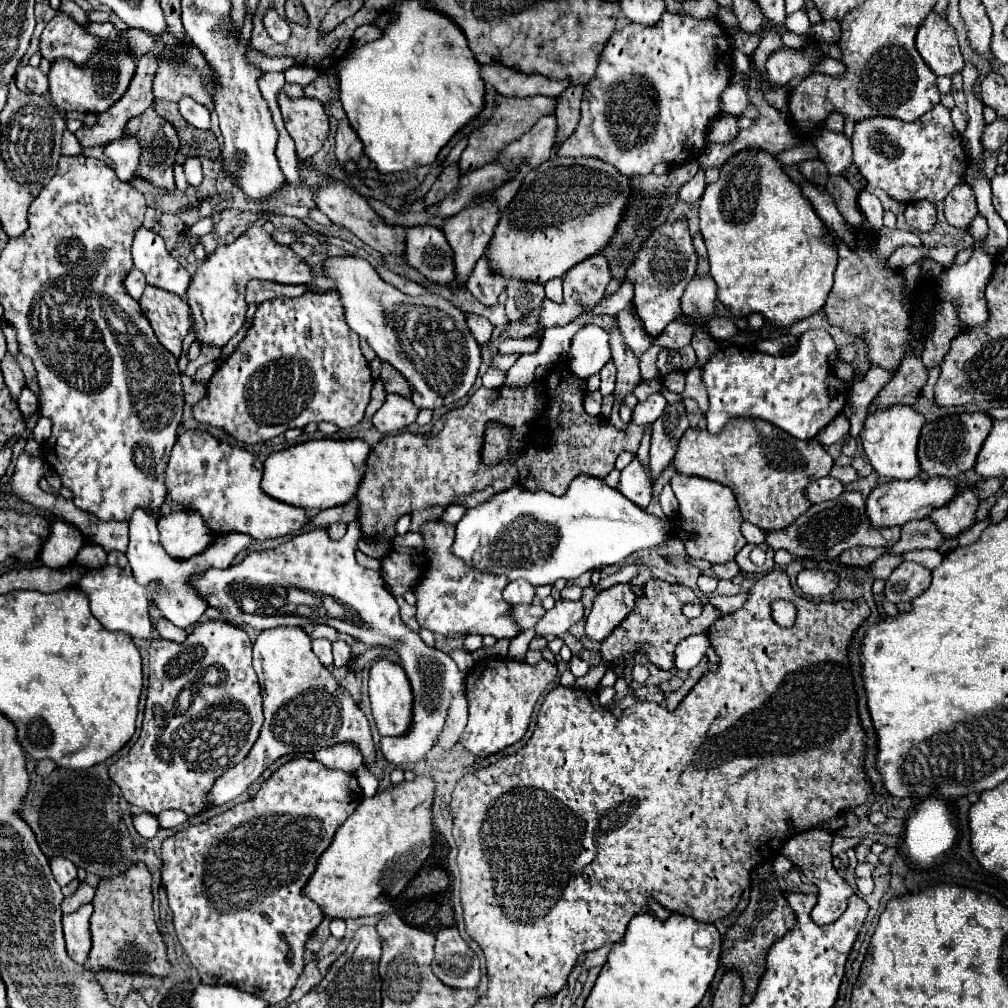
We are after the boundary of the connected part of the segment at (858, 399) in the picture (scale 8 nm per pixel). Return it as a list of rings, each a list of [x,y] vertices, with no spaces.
[[[874,364],[863,380],[853,382],[848,392],[848,403],[853,409],[852,416],[849,419],[851,437],[859,438],[867,416],[868,406],[892,376],[894,376],[894,372]]]

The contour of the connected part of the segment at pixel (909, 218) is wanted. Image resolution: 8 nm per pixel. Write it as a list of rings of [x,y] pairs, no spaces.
[[[920,200],[916,204],[908,204],[904,216],[906,216],[906,222],[912,228],[930,230],[936,222],[936,208],[934,208],[934,204],[930,204],[926,200]]]

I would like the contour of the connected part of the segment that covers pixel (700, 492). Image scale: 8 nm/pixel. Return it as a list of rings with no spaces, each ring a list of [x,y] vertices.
[[[676,472],[670,480],[670,486],[680,504],[680,526],[676,526],[678,538],[686,544],[686,550],[692,558],[702,558],[712,564],[724,564],[734,560],[738,550],[746,544],[740,524],[744,522],[732,490],[724,484],[710,480],[700,480],[700,476],[680,476]]]

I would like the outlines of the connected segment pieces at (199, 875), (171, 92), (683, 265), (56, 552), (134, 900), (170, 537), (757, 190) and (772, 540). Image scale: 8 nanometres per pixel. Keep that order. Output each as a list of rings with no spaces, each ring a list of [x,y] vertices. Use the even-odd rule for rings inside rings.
[[[292,758],[248,802],[236,804],[202,824],[188,826],[162,842],[162,886],[168,892],[174,930],[204,984],[232,984],[256,996],[262,992],[262,1000],[268,1004],[290,996],[304,968],[304,944],[324,918],[320,908],[302,896],[302,888],[320,854],[330,846],[334,832],[360,800],[362,794],[354,774],[330,770],[318,760]],[[262,914],[268,914],[270,920],[264,920]],[[280,934],[286,934],[286,940]]]
[[[166,62],[157,69],[152,92],[154,92],[154,100],[174,100],[174,102],[178,102],[182,96],[188,94],[196,102],[204,104],[210,112],[214,110],[214,100],[202,88],[198,74],[192,76],[176,74],[176,71]]]
[[[676,218],[674,222],[660,224],[652,236],[640,248],[640,320],[650,336],[660,336],[664,328],[676,320],[680,310],[680,298],[688,282],[696,276],[696,250],[692,246],[692,234],[688,220]]]
[[[54,520],[50,524],[48,538],[42,544],[40,560],[48,568],[64,568],[74,562],[78,550],[84,546],[84,536],[78,528],[64,520]]]
[[[142,862],[132,864],[114,878],[100,880],[92,906],[92,950],[88,956],[88,968],[92,972],[112,968],[116,972],[148,972],[160,980],[170,976],[172,964],[152,910],[152,874]]]
[[[172,512],[158,520],[160,546],[172,558],[192,558],[200,554],[210,542],[212,532],[196,512]]]
[[[748,148],[720,168],[718,182],[708,184],[700,200],[700,232],[708,248],[710,274],[718,284],[718,300],[734,316],[760,312],[770,324],[788,328],[824,306],[838,264],[836,240],[774,154]]]
[[[844,492],[840,498],[812,504],[808,512],[800,516],[788,530],[778,530],[778,532],[768,532],[766,534],[766,544],[772,546],[774,550],[784,548],[796,558],[838,558],[844,550],[852,546],[890,546],[900,540],[900,526],[894,528],[882,528],[874,530],[870,528],[866,520],[866,502],[860,492]]]

